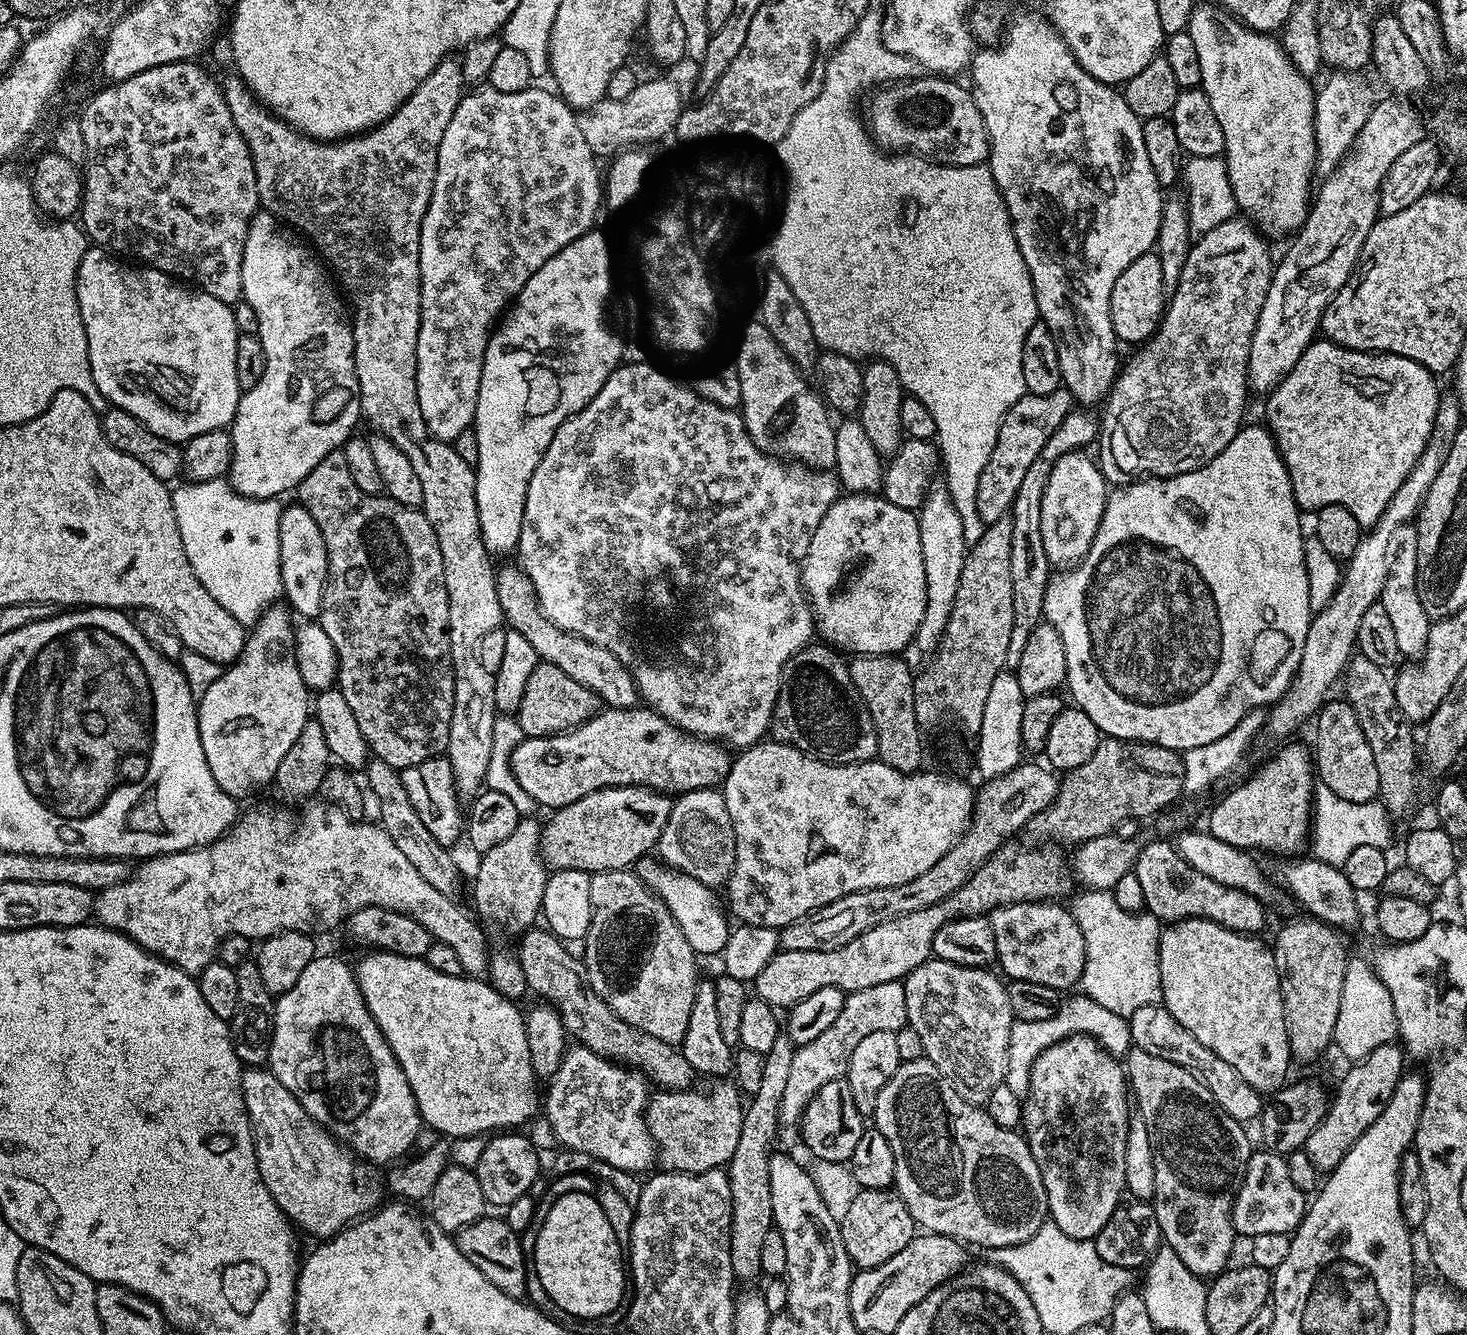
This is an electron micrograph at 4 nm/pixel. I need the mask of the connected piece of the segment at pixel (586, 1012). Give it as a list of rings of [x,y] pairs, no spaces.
[[[533,926],[519,933],[518,940],[520,940],[520,945],[514,948],[514,955],[516,961],[522,966],[522,974],[526,974],[528,992],[532,994],[537,992],[540,995],[537,997],[543,998],[558,1010],[558,1014],[564,1022],[564,1029],[577,1045],[594,1050],[596,1054],[606,1057],[607,1060],[614,1060],[643,1072],[649,1081],[657,1080],[661,1084],[659,1087],[664,1090],[687,1089],[693,1083],[691,1080],[694,1079],[694,1073],[690,1062],[686,1062],[686,1058],[679,1050],[671,1044],[662,1042],[658,1038],[622,1022],[622,1018],[618,1018],[618,1014],[614,1014],[610,1010],[610,1006],[606,1006],[606,1002],[602,1002],[602,998],[598,998],[598,994],[594,994],[594,990],[588,984],[583,959],[577,953],[575,956],[568,949],[571,947],[565,941],[557,938],[544,926]]]

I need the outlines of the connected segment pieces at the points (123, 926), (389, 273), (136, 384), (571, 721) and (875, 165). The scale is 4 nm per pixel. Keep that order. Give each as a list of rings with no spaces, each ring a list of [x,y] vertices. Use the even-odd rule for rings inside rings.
[[[308,802],[301,808],[304,809],[301,810],[300,817],[294,821],[291,821],[282,812],[278,813],[277,816],[272,812],[248,812],[245,816],[243,813],[224,835],[218,837],[207,848],[191,848],[185,852],[172,852],[168,856],[153,856],[145,859],[141,863],[144,865],[137,872],[135,869],[127,880],[123,880],[118,886],[110,886],[98,893],[94,900],[95,923],[106,928],[113,928],[115,932],[120,932],[123,936],[129,936],[135,944],[142,946],[151,955],[159,956],[161,960],[175,964],[183,972],[198,974],[202,970],[206,970],[206,966],[213,964],[220,951],[220,944],[227,936],[233,936],[236,932],[253,942],[267,940],[268,937],[277,936],[280,932],[317,934],[316,932],[324,932],[327,928],[336,928],[339,924],[341,927],[348,917],[366,906],[382,906],[406,914],[410,918],[414,918],[416,922],[422,922],[422,926],[426,926],[426,930],[431,934],[433,941],[451,946],[454,949],[454,954],[458,954],[458,962],[462,962],[464,972],[467,975],[480,978],[487,973],[490,951],[488,952],[488,940],[484,937],[483,930],[485,931],[485,929],[475,919],[472,921],[456,905],[457,901],[453,897],[434,890],[434,886],[430,886],[430,882],[426,882],[426,878],[422,878],[422,874],[418,874],[418,870],[414,870],[414,865],[402,855],[402,850],[398,850],[398,846],[394,846],[393,839],[379,823],[364,824],[363,819],[352,820],[340,808],[335,808],[334,805],[327,802]]]
[[[446,58],[388,120],[358,136],[331,142],[312,140],[292,128],[285,120],[279,120],[235,74],[229,74],[222,80],[222,91],[226,106],[230,106],[234,126],[238,126],[242,138],[246,138],[246,146],[254,162],[260,195],[259,207],[272,216],[277,216],[311,241],[315,251],[334,273],[339,287],[346,293],[347,303],[356,307],[356,313],[351,313],[350,323],[354,338],[354,370],[358,374],[363,419],[366,424],[368,420],[373,433],[390,438],[390,442],[394,442],[394,446],[398,446],[398,450],[406,454],[410,466],[414,466],[414,471],[422,482],[422,511],[430,526],[434,526],[438,550],[442,550],[448,595],[448,649],[452,655],[452,673],[456,679],[446,759],[454,770],[457,792],[461,797],[472,798],[485,787],[486,770],[490,768],[494,724],[498,717],[494,702],[494,682],[498,666],[502,666],[502,654],[506,650],[506,634],[509,629],[506,627],[503,608],[499,604],[498,572],[497,569],[492,569],[493,561],[482,542],[478,526],[475,467],[468,464],[466,458],[462,458],[462,454],[458,454],[456,447],[449,441],[439,440],[430,434],[430,426],[426,426],[426,418],[422,418],[422,406],[418,406],[416,381],[422,218],[428,209],[434,186],[438,146],[442,142],[442,134],[446,134],[446,126],[450,126],[450,118],[454,118],[454,110],[460,104],[465,84],[460,60]]]
[[[89,246],[82,254],[82,262],[76,271],[76,297],[78,298],[78,310],[82,314],[82,326],[86,330],[88,361],[90,362],[90,370],[94,374],[94,386],[98,386],[98,390],[105,396],[111,407],[126,410],[131,416],[138,418],[138,422],[146,425],[151,432],[173,442],[187,442],[198,434],[206,434],[210,430],[218,430],[219,428],[227,429],[231,425],[242,395],[238,386],[238,370],[234,370],[234,354],[236,353],[238,333],[232,313],[233,305],[222,302],[195,287],[185,286],[169,276],[167,272],[159,272],[156,268],[133,266],[131,263],[121,262],[99,246]]]
[[[541,662],[536,665],[534,674],[530,674],[530,679],[526,682],[526,691],[522,694],[522,702],[517,706],[514,717],[525,737],[555,736],[557,732],[566,732],[585,724],[601,708],[601,700],[594,690],[582,686],[565,671],[558,670],[557,666]]]
[[[870,10],[865,14],[855,30],[829,56],[824,85],[818,98],[814,98],[814,102],[798,110],[794,122],[790,122],[790,130],[786,130],[786,134],[774,148],[775,159],[786,177],[786,195],[780,226],[771,237],[771,240],[773,239],[771,267],[778,274],[782,274],[782,278],[786,278],[790,290],[794,290],[794,298],[802,302],[810,318],[814,338],[821,349],[846,354],[857,362],[864,362],[872,357],[890,362],[890,366],[898,370],[898,378],[905,393],[916,396],[918,402],[922,402],[922,406],[930,410],[931,416],[934,417],[938,448],[943,453],[942,472],[948,475],[946,487],[954,502],[954,510],[958,510],[958,518],[962,518],[962,538],[971,546],[978,542],[978,538],[982,538],[986,527],[982,518],[978,518],[978,478],[986,462],[990,462],[990,454],[994,450],[994,442],[998,438],[998,430],[1006,418],[1008,408],[1026,395],[1022,378],[1022,342],[1026,342],[1030,326],[1037,324],[1040,311],[1034,298],[1034,282],[1030,278],[1030,270],[1014,238],[1012,219],[1006,210],[1006,202],[994,182],[994,174],[987,163],[954,166],[938,164],[935,160],[929,160],[927,156],[885,154],[872,139],[865,121],[861,117],[859,120],[851,112],[852,103],[855,102],[859,92],[867,93],[873,86],[880,86],[885,82],[909,79],[913,75],[912,68],[914,69],[914,62],[908,56],[890,50],[884,44],[882,19],[880,20],[876,10]]]

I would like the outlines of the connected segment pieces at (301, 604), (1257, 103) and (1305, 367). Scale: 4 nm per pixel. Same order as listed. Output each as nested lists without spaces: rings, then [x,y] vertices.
[[[299,503],[285,507],[280,513],[278,522],[278,542],[280,543],[280,569],[282,570],[282,593],[287,607],[297,617],[316,618],[320,615],[324,583],[328,577],[328,551],[322,538],[322,530],[318,530],[318,522],[310,518],[305,508]]]
[[[1204,2],[1197,3],[1196,9],[1190,14],[1190,22],[1187,29],[1190,39],[1194,42],[1194,47],[1198,50],[1198,59],[1202,65],[1202,82],[1200,87],[1203,88],[1206,98],[1210,98],[1210,110],[1214,110],[1215,116],[1218,117],[1218,126],[1222,126],[1222,138],[1224,139],[1224,151],[1222,153],[1228,173],[1230,174],[1230,186],[1234,190],[1236,207],[1247,219],[1256,225],[1257,229],[1265,237],[1284,236],[1295,234],[1300,231],[1304,225],[1304,219],[1308,216],[1310,201],[1314,196],[1314,186],[1312,190],[1312,175],[1317,175],[1316,166],[1316,131],[1314,130],[1314,118],[1316,117],[1316,92],[1307,75],[1299,72],[1296,65],[1288,56],[1287,50],[1283,43],[1275,35],[1267,32],[1255,32],[1253,28],[1248,28],[1237,20],[1231,12],[1225,12],[1223,8],[1216,7],[1215,3]]]
[[[1327,338],[1317,339],[1309,344],[1302,354],[1302,358],[1298,358],[1298,362],[1294,362],[1294,370],[1290,370],[1290,374],[1286,374],[1286,378],[1282,378],[1282,382],[1278,382],[1275,388],[1267,393],[1268,405],[1264,408],[1265,414],[1268,415],[1266,427],[1276,440],[1276,449],[1279,450],[1286,470],[1290,474],[1296,505],[1301,510],[1308,510],[1308,508],[1317,510],[1331,504],[1344,506],[1346,510],[1350,510],[1354,514],[1354,518],[1358,520],[1364,530],[1374,528],[1382,518],[1386,506],[1390,506],[1390,498],[1394,498],[1394,494],[1398,494],[1398,486],[1402,486],[1402,482],[1406,482],[1410,470],[1414,470],[1418,458],[1422,458],[1422,450],[1426,448],[1426,442],[1434,430],[1434,418],[1438,414],[1438,406],[1442,399],[1442,393],[1436,389],[1436,380],[1437,377],[1428,369],[1405,356],[1358,352],[1355,348],[1341,348],[1339,344],[1334,344]]]

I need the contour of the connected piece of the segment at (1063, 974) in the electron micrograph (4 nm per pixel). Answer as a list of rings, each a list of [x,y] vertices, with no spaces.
[[[1047,900],[1006,904],[995,908],[988,921],[994,930],[994,946],[998,946],[999,971],[1009,981],[1038,982],[1038,986],[1050,986],[1062,994],[1081,983],[1086,966],[1086,942],[1079,923],[1065,905],[1063,908],[1060,902]]]

